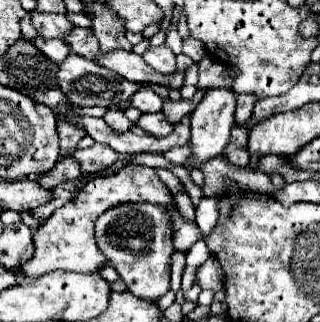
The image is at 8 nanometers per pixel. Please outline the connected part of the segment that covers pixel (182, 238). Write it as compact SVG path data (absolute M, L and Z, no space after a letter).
M131 164L129 168L111 174L111 176L101 176L91 180L71 202L65 206L57 208L41 226L33 230L33 258L25 260L21 268L17 268L21 274L29 278L39 278L47 272L53 270L65 270L65 272L81 272L81 274L93 274L99 272L99 268L107 266L105 254L97 248L97 240L93 236L93 224L101 212L113 208L115 204L123 202L139 202L139 200L149 200L151 204L163 204L169 208L171 220L173 220L173 250L175 252L189 252L191 246L203 238L199 226L195 222L189 222L183 218L177 206L173 206L173 194L171 190L161 182L157 172L147 166Z

